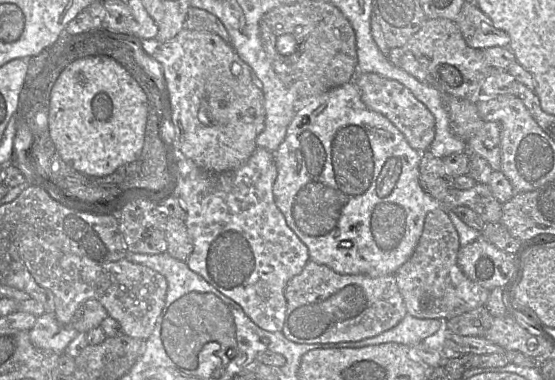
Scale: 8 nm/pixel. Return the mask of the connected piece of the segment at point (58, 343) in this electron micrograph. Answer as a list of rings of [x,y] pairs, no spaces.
[[[44,313],[37,317],[29,338],[35,348],[61,355],[78,333],[71,326],[60,325],[53,313]]]

